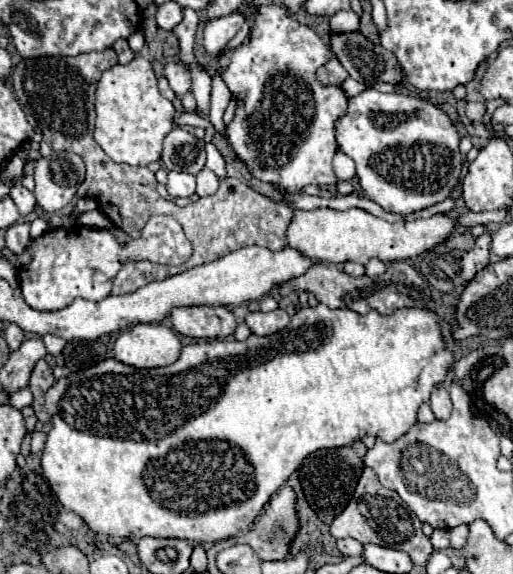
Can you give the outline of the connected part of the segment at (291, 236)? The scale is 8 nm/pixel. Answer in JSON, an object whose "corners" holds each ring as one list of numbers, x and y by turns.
{"corners":[[314,209,314,211,294,211,294,219,288,227,288,247,310,255,314,261,346,263,356,261,366,265,370,259,380,259,382,263,412,259,424,251,434,249,444,243,456,229,456,219,438,213,428,219,416,219,408,223,390,223,364,209]]}

